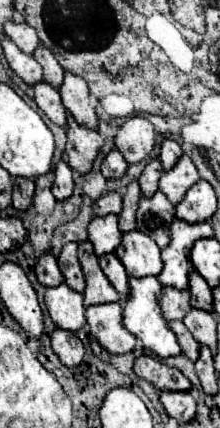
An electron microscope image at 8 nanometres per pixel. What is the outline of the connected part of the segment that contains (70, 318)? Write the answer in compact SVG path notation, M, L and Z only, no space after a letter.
M66 284L46 288L44 294L44 302L50 312L50 318L58 328L68 332L76 332L86 324L82 300L84 300L82 294L72 292Z

